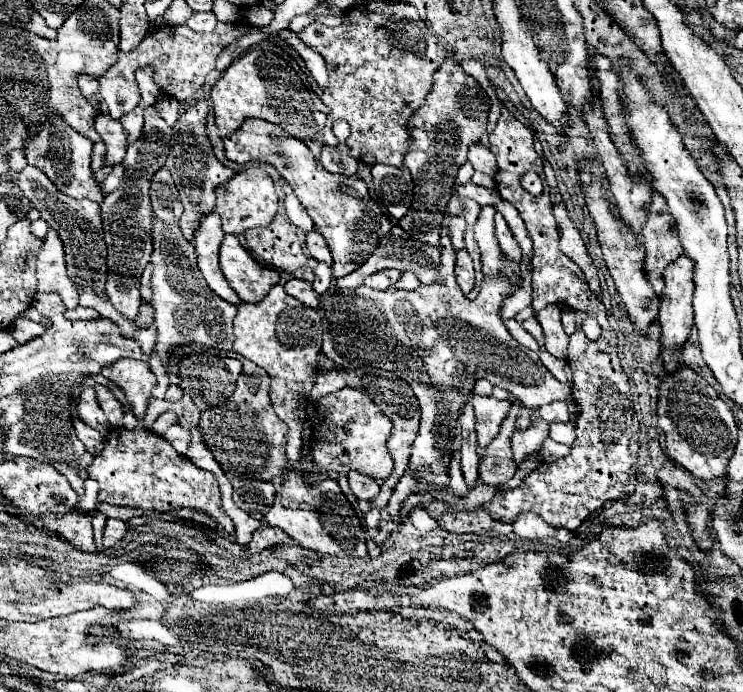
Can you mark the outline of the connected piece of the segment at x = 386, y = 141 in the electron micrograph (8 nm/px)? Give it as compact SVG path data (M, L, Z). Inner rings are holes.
M361 1L355 5L355 9L347 9L343 13L343 23L337 27L325 27L321 23L309 23L305 25L297 37L311 47L313 51L321 53L321 57L327 63L329 71L329 85L325 87L321 101L331 109L327 115L327 125L325 125L325 145L337 145L337 139L331 131L331 123L335 119L343 119L351 125L351 135L347 139L347 147L351 157L365 165L393 165L401 167L403 165L403 155L407 153L411 145L407 121L409 117L423 105L427 93L431 91L431 79L433 73L439 69L439 65L447 57L447 47L445 43L439 41L429 29L425 21L421 21L419 13L415 7L409 3L395 3L395 1Z

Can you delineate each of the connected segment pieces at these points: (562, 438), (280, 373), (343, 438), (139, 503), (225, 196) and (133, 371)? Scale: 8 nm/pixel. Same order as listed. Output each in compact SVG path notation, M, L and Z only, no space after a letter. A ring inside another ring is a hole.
M551 423L549 425L549 437L561 445L573 445L575 441L575 427L571 423Z
M275 285L269 295L259 303L239 303L237 317L233 321L233 351L251 359L263 367L271 377L269 397L279 419L285 423L303 421L307 409L307 397L317 378L319 367L315 365L321 351L321 317L315 309L289 309L291 295Z
M345 387L319 399L313 417L311 451L321 471L349 473L359 471L375 481L385 481L393 473L393 459L385 447L391 433L391 421L379 407L361 391Z
M143 425L131 431L111 429L107 433L103 455L95 457L87 473L99 484L98 499L101 502L120 507L159 511L159 513L191 507L219 521L227 535L231 537L235 535L235 525L221 507L219 483L213 481L215 475L195 467L187 457L177 455L175 449L163 437L151 433ZM161 453L173 453L173 455L163 457Z
M259 167L237 173L231 181L227 181L225 185L221 185L217 189L215 211L219 213L219 217L223 221L223 231L231 233L231 235L241 235L253 227L267 227L273 221L277 207L279 205L277 205L277 193L275 193L273 181Z
M119 359L117 363L103 367L101 373L119 389L123 389L131 413L135 417L143 417L151 401L151 391L157 385L157 379L151 373L149 363L137 359Z

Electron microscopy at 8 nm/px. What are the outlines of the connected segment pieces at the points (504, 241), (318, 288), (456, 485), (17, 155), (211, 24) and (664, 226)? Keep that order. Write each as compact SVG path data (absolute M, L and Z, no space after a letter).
M496 212L494 215L494 223L495 235L500 248L503 249L503 253L505 253L509 259L513 259L513 261L519 263L519 261L521 261L521 247L517 245L511 229L509 229L505 219L499 212Z
M323 265L323 267L315 267L315 279L313 279L313 289L317 295L323 295L329 289L331 283L331 267Z
M457 455L451 459L451 469L449 469L449 475L451 475L451 491L455 497L465 497L467 495L467 485L465 485L465 479L461 475L461 467L459 467L459 459Z
M17 149L9 153L9 165L13 171L23 171L27 167L27 160L25 158L25 149Z
M211 11L209 13L193 13L193 17L187 19L185 25L197 33L211 33L217 25L217 19Z
M653 193L649 205L649 219L643 227L645 239L645 271L647 279L653 285L653 291L659 295L663 289L663 271L665 267L683 255L679 235L675 233L675 219L667 213L667 203L659 193Z

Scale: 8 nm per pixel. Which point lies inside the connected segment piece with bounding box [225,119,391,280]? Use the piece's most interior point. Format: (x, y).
(351, 222)

